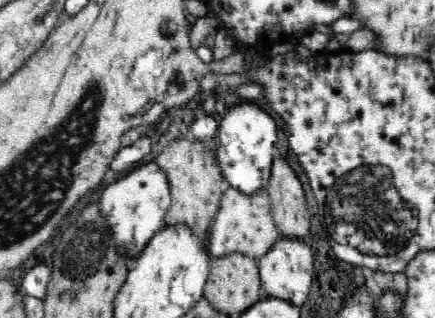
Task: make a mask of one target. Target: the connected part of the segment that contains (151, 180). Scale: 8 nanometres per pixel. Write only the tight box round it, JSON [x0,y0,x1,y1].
[100,161,171,262]

